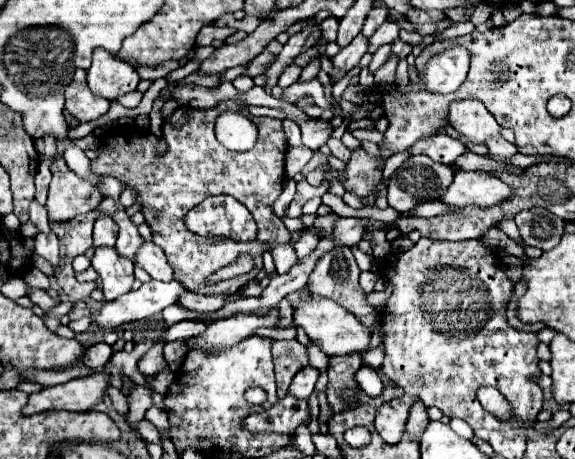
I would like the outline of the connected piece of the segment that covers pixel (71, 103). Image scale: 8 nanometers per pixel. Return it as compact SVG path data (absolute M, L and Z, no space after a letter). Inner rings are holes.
M76 69L72 83L66 87L66 109L78 121L94 121L108 113L110 103L88 89L86 71Z

